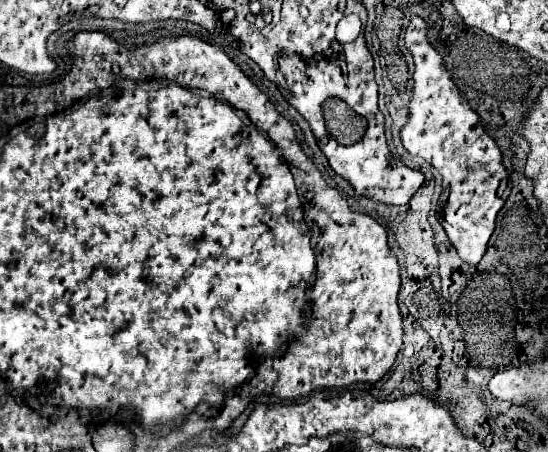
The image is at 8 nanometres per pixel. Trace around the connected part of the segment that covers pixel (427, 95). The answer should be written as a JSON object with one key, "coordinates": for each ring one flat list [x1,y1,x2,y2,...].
{"coordinates":[[411,19,405,31,405,43,415,59,415,73,409,119,401,129,401,143,411,155,419,155,439,169,443,177,443,195,449,195,441,209,441,225,459,257,469,265,477,265,485,255,487,243,495,231,497,213,511,191,501,149,497,141,483,131,479,115,475,115,467,99,463,99,443,59,427,41,425,19]]}

